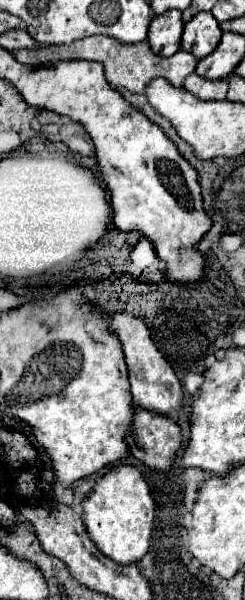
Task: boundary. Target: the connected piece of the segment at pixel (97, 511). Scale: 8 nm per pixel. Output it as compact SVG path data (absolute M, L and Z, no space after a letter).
M117 465L113 467L97 485L95 489L89 493L89 497L83 501L83 509L85 509L85 527L89 537L93 539L93 543L97 547L101 547L101 553L105 553L109 559L121 563L121 565L129 565L129 563L137 563L143 559L143 555L149 549L151 543L151 533L153 533L153 521L155 521L155 501L151 497L151 489L143 477L143 473L133 467L133 465Z

